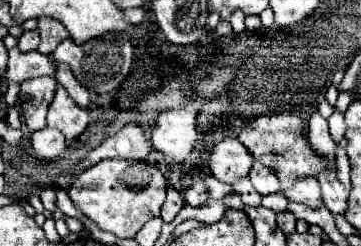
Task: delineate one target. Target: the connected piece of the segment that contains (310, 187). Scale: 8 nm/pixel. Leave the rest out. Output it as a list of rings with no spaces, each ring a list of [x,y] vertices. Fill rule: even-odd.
[[[302,178],[302,180],[294,182],[294,186],[290,190],[286,190],[284,194],[288,196],[290,202],[302,202],[310,208],[322,208],[324,206],[316,178]]]

